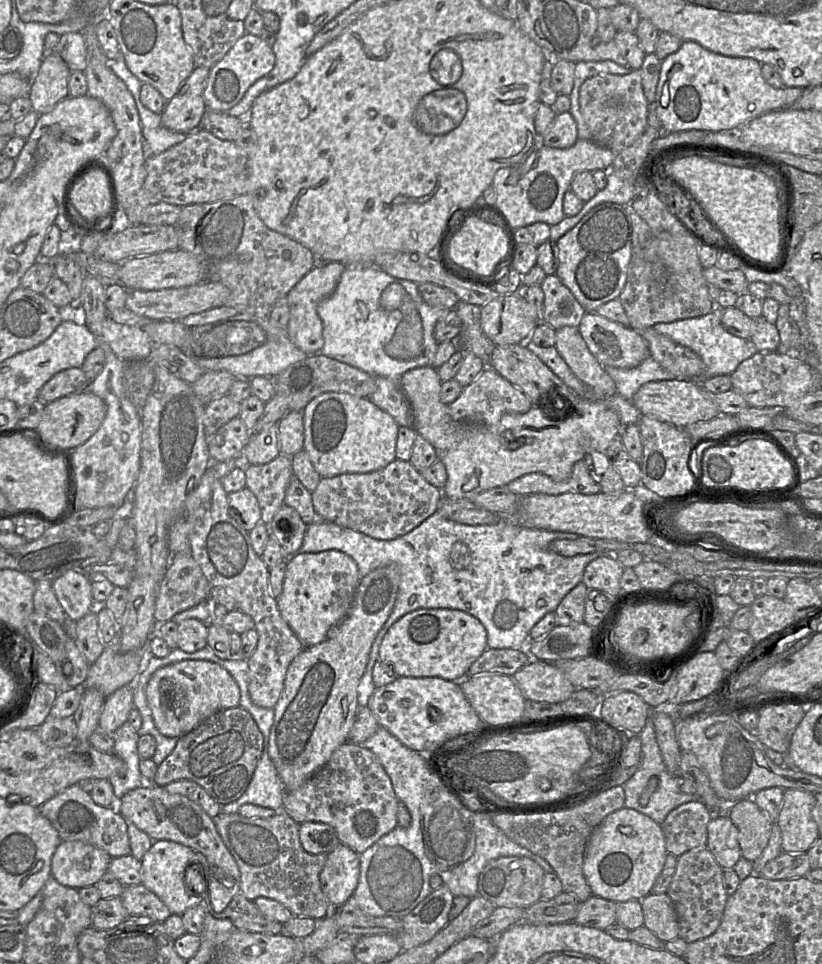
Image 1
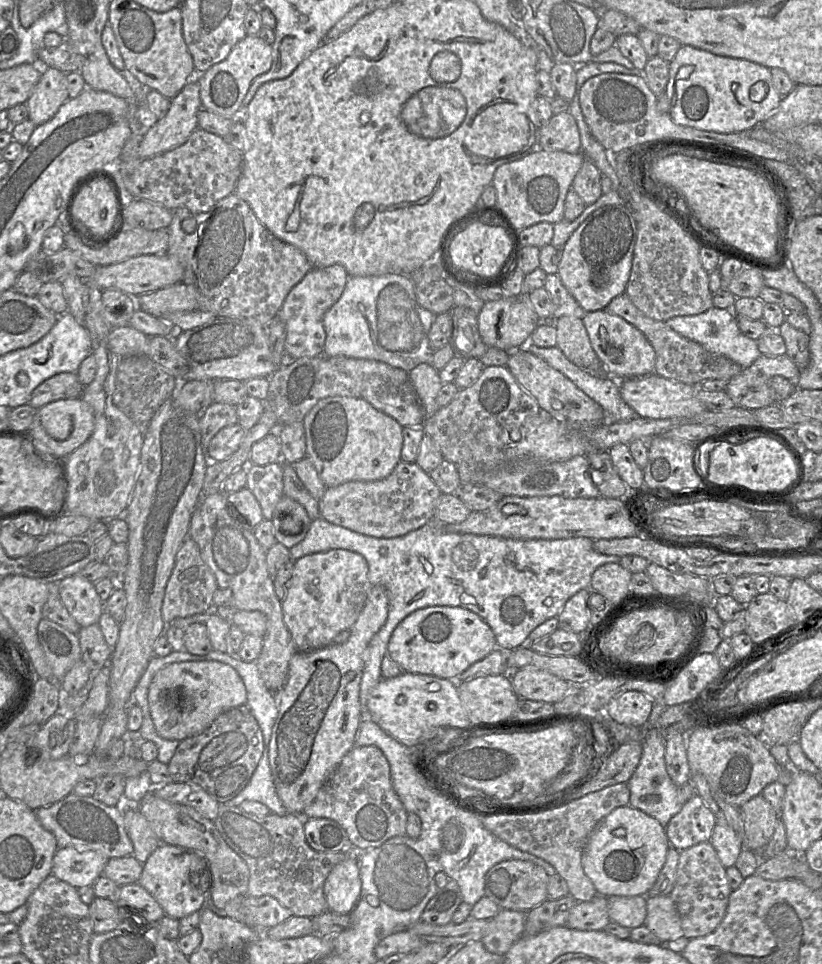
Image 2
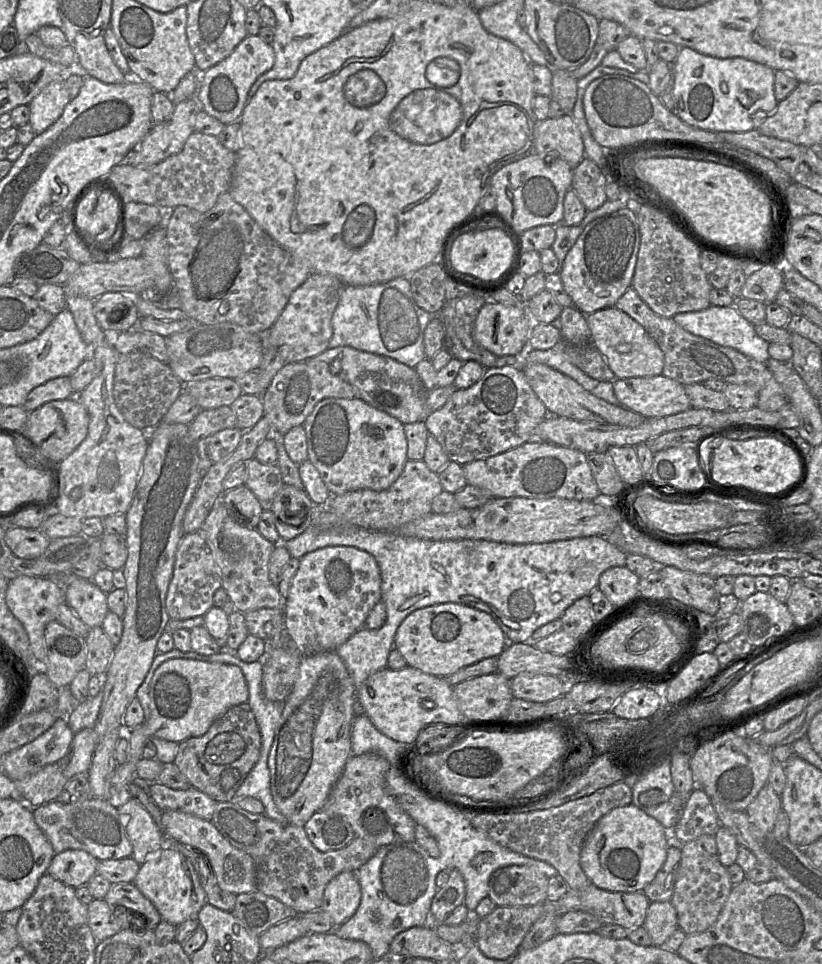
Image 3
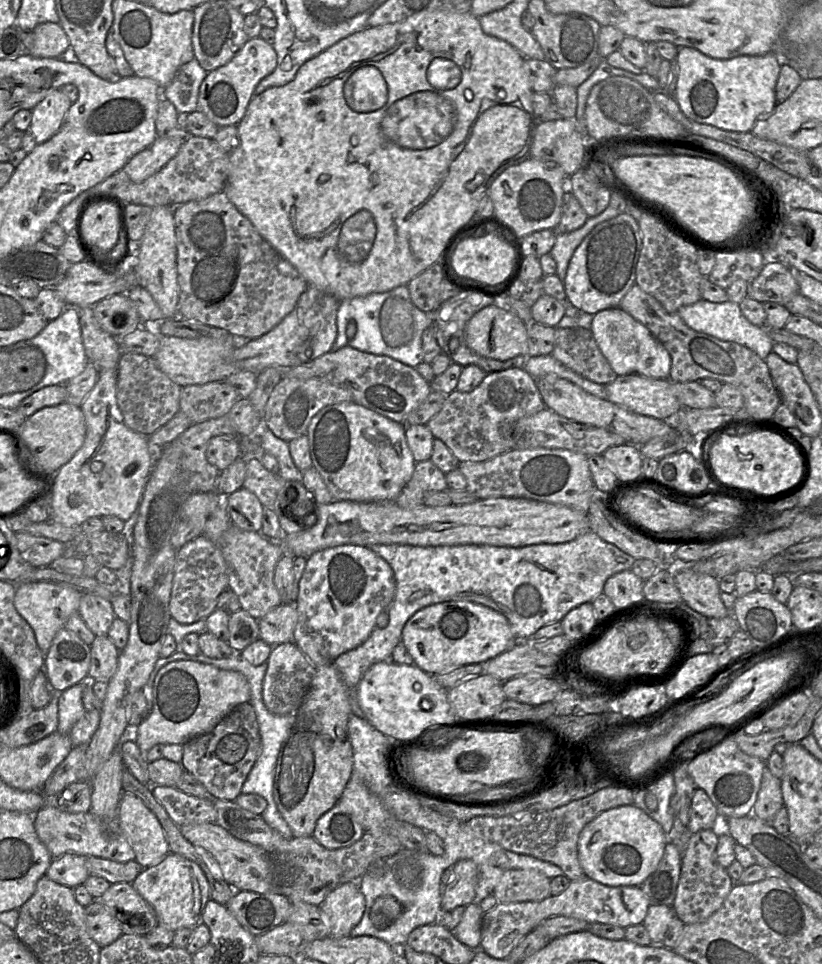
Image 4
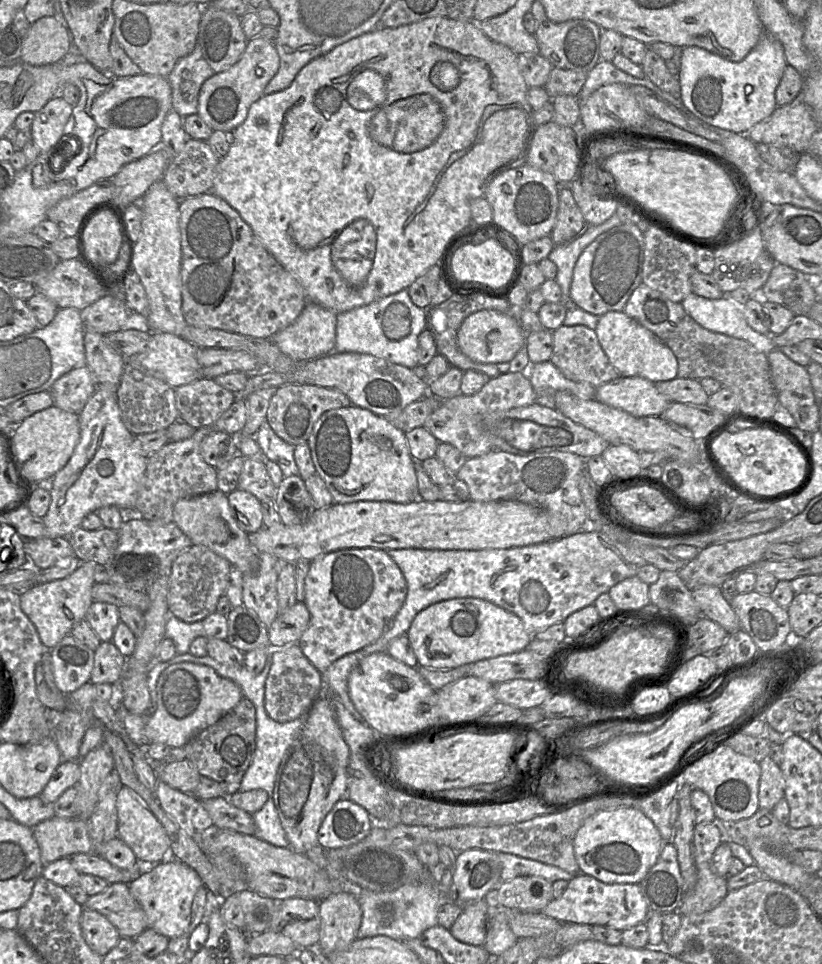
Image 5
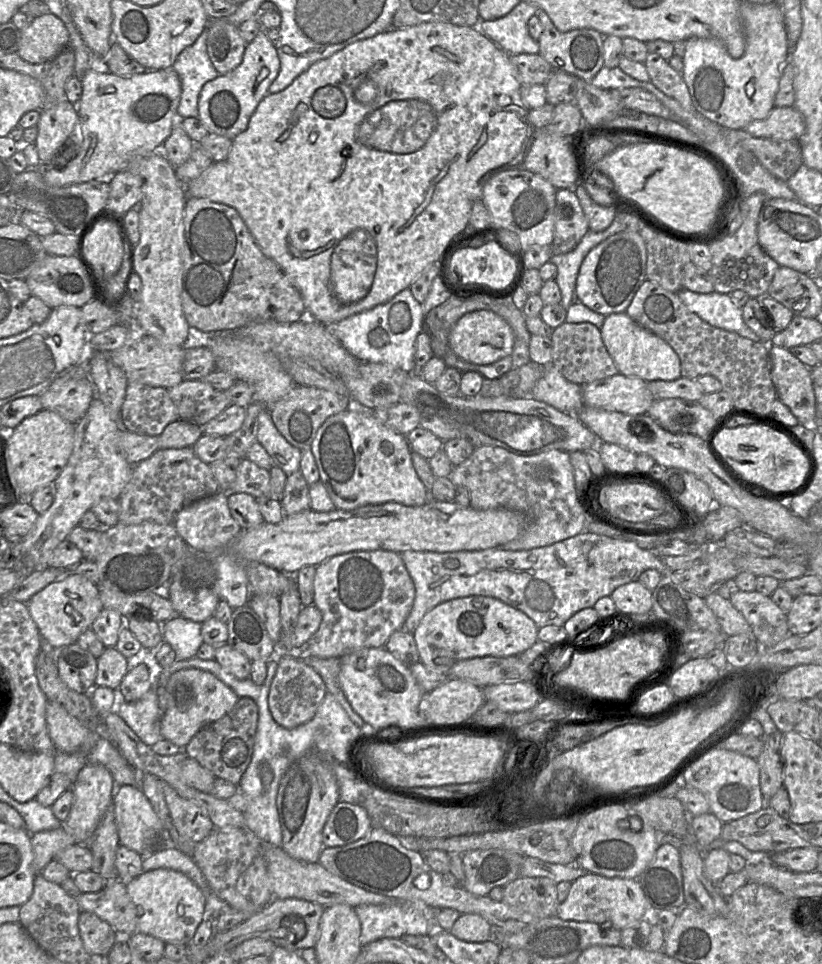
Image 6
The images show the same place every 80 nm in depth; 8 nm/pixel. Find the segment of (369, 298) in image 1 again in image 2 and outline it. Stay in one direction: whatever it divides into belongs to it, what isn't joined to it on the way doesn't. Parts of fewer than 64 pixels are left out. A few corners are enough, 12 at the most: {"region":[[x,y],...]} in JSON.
{"region":[[409,275],[349,276],[323,355],[432,363]]}

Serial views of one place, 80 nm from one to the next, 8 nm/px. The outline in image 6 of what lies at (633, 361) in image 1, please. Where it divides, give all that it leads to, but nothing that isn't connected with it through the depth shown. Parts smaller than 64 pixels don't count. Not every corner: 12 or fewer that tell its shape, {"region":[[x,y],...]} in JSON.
{"region":[[625,312],[600,332],[619,373],[646,382],[681,377],[662,338]]}

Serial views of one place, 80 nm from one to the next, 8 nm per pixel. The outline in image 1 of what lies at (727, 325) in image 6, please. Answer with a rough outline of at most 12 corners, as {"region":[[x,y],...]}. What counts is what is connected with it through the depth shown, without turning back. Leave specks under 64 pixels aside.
{"region":[[721,308],[653,329],[690,348],[705,378],[732,374],[757,351],[729,333]]}

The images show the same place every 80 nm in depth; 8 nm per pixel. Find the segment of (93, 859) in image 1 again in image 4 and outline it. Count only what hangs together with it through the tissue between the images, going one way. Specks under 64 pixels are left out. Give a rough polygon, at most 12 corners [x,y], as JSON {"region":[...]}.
{"region":[[63,854],[51,861],[46,876],[70,888],[90,876],[87,856]]}

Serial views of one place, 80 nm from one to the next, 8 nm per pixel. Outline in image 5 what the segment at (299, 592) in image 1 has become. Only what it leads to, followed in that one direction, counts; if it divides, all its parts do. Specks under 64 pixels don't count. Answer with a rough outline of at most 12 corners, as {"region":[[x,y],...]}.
{"region":[[387,551],[310,562],[297,644],[324,672],[376,642],[406,595]]}

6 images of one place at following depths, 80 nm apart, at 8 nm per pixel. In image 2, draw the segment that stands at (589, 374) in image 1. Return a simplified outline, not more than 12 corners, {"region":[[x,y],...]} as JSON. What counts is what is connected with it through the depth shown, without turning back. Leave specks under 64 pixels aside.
{"region":[[581,318],[555,323],[557,347],[578,367],[603,366]]}

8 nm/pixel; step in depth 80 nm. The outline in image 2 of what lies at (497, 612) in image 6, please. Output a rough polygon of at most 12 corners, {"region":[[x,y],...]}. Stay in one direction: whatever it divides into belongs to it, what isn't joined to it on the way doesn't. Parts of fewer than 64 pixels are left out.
{"region":[[461,607],[412,612],[387,655],[403,672],[455,681],[496,648]]}

